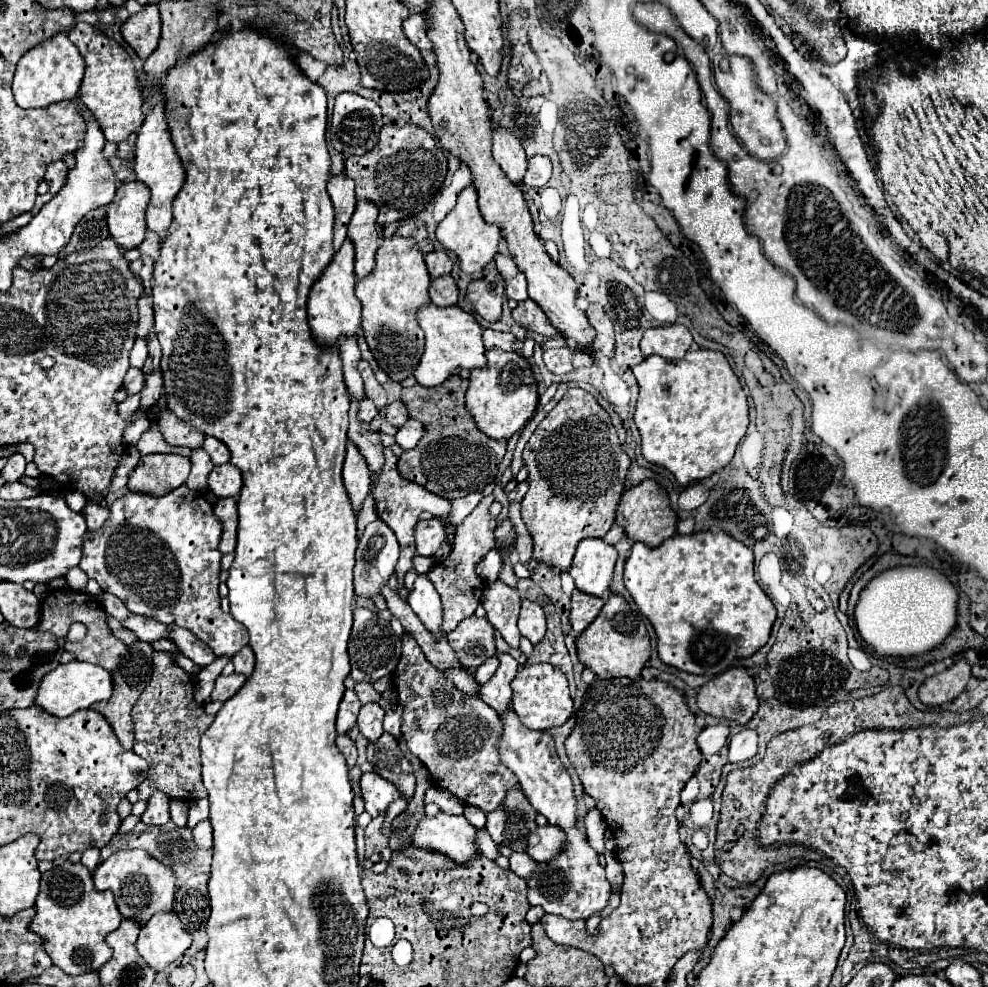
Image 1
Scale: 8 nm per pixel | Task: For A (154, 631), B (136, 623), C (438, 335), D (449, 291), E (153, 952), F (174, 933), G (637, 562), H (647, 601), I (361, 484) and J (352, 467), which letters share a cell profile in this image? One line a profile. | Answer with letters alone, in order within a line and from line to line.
A B
C
D
E F
G H
I J

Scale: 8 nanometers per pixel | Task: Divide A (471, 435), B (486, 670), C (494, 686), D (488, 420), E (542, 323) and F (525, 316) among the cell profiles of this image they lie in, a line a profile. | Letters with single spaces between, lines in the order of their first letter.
A
B
C
D
E F

